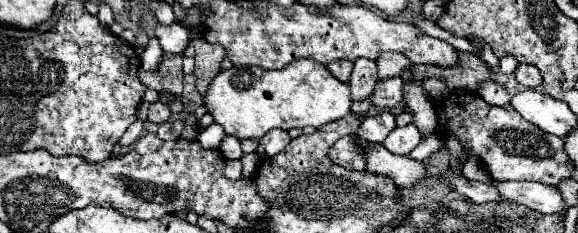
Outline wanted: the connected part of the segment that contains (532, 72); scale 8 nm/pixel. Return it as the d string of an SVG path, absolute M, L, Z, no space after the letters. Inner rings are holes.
M518 65L516 71L514 71L514 75L516 75L518 83L522 83L524 87L534 89L534 87L542 85L542 75L540 75L540 71L538 71L536 67L532 67L532 65Z

